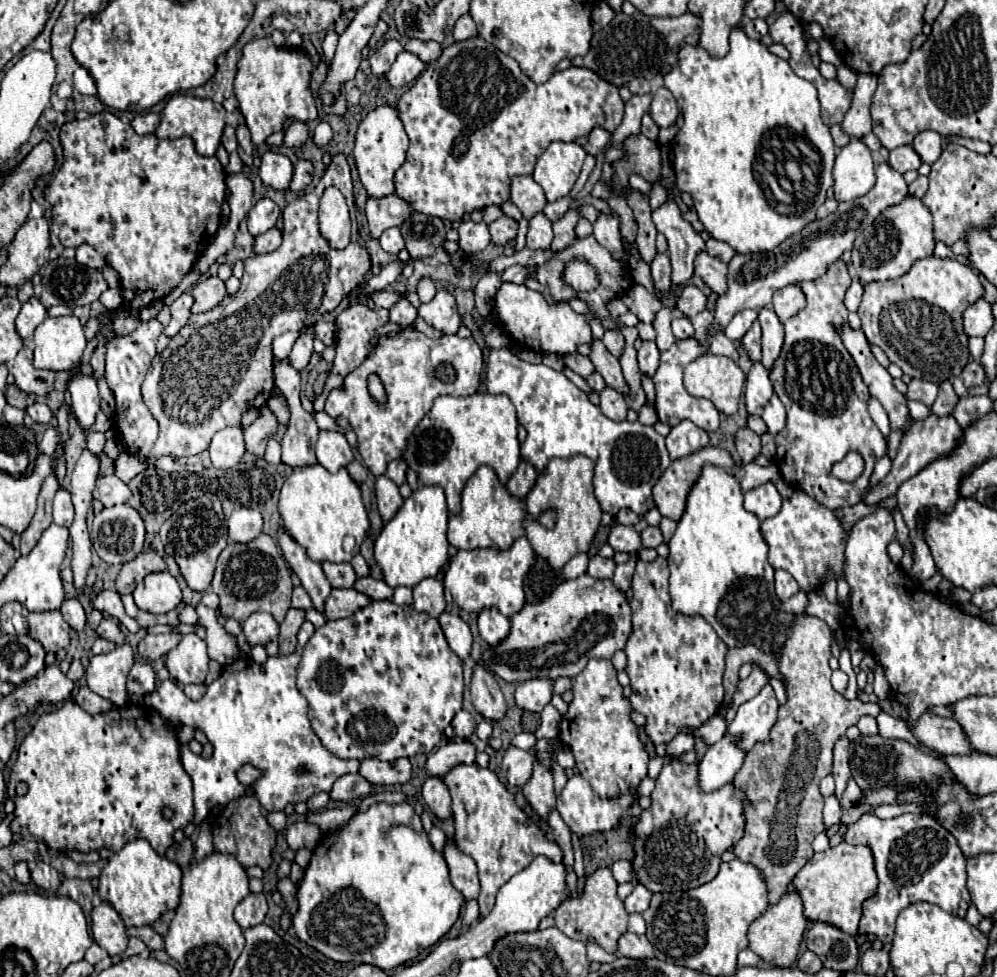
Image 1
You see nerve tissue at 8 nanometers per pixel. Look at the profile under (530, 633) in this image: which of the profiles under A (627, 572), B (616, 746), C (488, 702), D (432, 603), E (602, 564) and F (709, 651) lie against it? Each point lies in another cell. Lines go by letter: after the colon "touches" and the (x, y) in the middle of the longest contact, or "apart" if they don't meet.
A: touches (617, 587)
B: touches (587, 662)
C: touches (487, 669)
D: apart
E: touches (597, 579)
F: touches (631, 624)

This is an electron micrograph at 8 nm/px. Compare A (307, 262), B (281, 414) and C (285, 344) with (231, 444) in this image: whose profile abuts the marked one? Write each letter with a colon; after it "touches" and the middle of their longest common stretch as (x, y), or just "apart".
A: touches (218, 431)
B: apart
C: apart

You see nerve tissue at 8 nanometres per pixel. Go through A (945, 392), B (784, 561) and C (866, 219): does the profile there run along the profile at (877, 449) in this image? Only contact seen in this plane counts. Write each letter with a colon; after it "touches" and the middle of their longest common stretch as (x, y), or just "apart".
A: apart
B: touches (814, 499)
C: touches (820, 275)

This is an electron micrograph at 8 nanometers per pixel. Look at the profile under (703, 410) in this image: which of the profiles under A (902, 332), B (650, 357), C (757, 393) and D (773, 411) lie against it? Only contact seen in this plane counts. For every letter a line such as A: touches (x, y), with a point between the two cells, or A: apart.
A: apart
B: touches (657, 368)
C: apart
D: apart

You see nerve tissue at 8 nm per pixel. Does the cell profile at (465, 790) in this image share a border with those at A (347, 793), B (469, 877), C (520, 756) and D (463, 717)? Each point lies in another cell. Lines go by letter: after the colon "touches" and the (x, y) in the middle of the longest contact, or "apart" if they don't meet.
A: apart
B: touches (475, 863)
C: touches (506, 784)
D: apart

